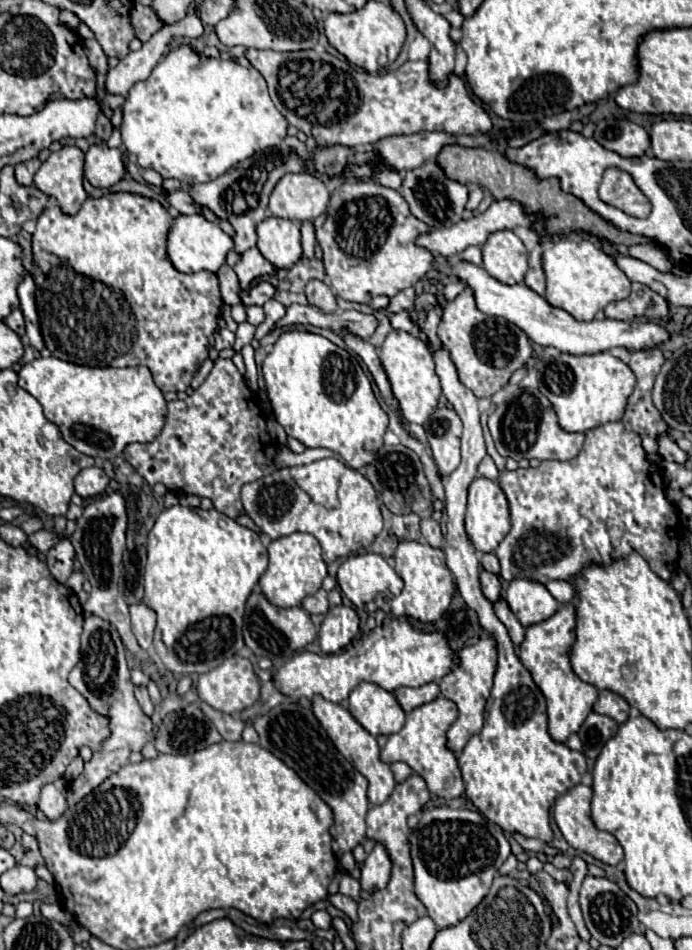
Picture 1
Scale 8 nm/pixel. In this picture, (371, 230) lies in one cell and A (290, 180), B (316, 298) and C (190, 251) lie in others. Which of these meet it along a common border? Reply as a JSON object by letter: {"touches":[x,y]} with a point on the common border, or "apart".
{"A":{"touches":[329,199]},"B":{"touches":[330,288]},"C":"apart"}

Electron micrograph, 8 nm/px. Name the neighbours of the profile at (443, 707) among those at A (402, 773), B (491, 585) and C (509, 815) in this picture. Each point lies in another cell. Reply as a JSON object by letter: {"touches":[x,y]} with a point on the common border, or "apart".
{"A":{"touches":[404,763]},"B":"apart","C":{"touches":[460,773]}}

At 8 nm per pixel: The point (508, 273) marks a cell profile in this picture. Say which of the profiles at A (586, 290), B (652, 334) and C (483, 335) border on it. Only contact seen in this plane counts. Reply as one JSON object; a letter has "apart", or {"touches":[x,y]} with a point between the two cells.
{"A":"apart","B":{"touches":[500,281]},"C":"apart"}

